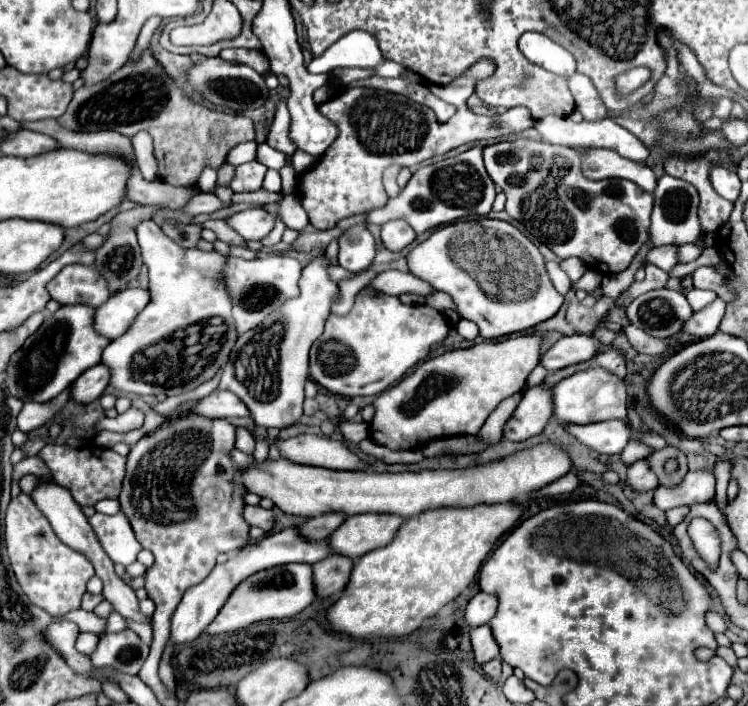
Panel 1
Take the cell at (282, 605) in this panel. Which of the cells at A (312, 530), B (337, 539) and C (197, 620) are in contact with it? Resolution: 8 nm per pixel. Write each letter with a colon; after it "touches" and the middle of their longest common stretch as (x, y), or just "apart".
A: apart
B: apart
C: touches (247, 577)

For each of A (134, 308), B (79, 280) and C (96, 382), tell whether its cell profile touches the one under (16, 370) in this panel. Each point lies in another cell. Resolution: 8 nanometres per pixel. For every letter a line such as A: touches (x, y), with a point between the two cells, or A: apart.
A: touches (96, 330)
B: touches (78, 304)
C: touches (83, 373)

